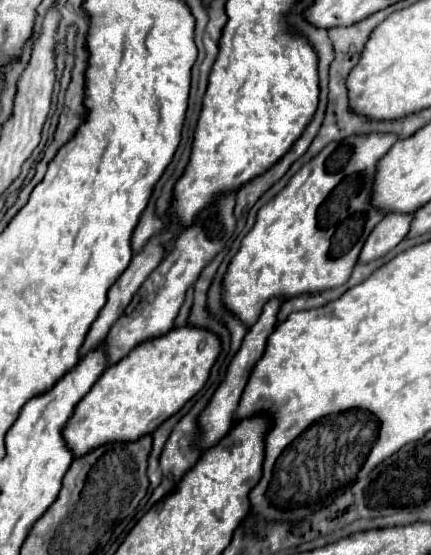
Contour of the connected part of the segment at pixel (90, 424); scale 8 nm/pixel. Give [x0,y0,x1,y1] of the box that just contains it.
[64,326,220,458]

